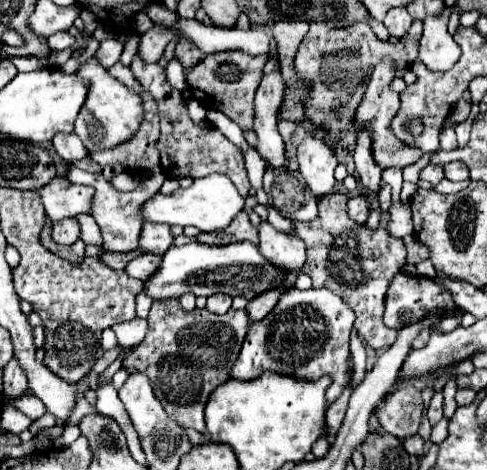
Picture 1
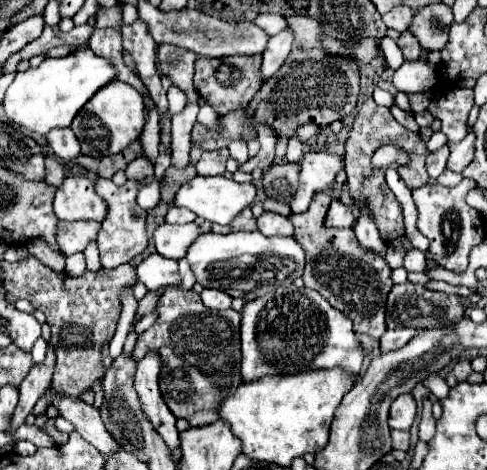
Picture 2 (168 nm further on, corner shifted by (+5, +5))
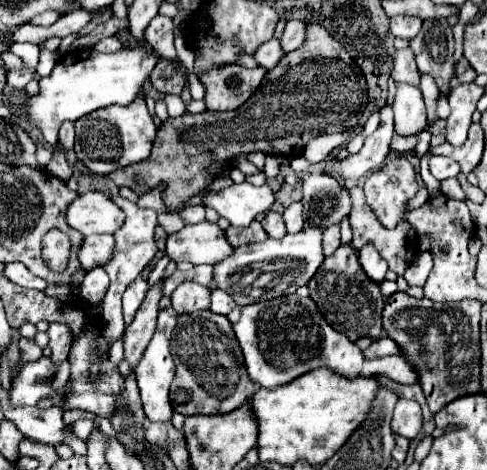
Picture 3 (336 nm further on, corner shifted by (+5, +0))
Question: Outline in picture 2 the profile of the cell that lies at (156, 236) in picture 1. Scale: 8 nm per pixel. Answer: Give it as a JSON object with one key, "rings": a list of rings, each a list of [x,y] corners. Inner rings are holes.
{"rings":[[[159,224],[153,232],[155,248],[161,256],[181,260],[185,256],[185,250],[193,244],[193,240],[199,236],[199,226],[195,224]]]}

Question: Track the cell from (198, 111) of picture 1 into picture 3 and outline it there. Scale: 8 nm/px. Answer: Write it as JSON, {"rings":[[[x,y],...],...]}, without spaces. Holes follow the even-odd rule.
{"rings":[[[231,185],[219,193],[209,193],[205,205],[219,211],[221,217],[229,219],[231,225],[249,227],[257,215],[265,215],[275,203],[275,193],[269,185]]]}

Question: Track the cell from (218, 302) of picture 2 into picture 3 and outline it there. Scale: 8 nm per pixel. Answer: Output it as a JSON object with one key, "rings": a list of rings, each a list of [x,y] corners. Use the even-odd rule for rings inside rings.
{"rings":[[[217,289],[211,293],[211,311],[219,313],[219,315],[227,315],[231,309],[235,309],[237,303],[233,301],[231,295],[227,295],[225,291]]]}

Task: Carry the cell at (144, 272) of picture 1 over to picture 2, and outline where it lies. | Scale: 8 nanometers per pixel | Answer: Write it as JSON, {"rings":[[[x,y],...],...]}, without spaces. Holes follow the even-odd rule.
{"rings":[[[149,254],[137,264],[137,278],[147,286],[147,290],[157,290],[163,286],[179,286],[177,260],[163,258],[161,254]]]}

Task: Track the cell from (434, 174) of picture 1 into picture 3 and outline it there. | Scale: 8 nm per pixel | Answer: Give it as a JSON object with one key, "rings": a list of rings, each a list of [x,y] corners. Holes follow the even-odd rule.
{"rings":[[[433,155],[429,159],[429,171],[433,173],[433,177],[443,181],[443,179],[449,179],[449,177],[457,177],[461,173],[461,167],[451,157]]]}

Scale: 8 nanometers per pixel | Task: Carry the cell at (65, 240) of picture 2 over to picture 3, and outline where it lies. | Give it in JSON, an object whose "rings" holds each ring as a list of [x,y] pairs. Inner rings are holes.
{"rings":[[[89,235],[85,237],[85,243],[79,251],[79,261],[83,269],[95,269],[103,267],[111,261],[115,249],[115,237],[113,235]]]}

